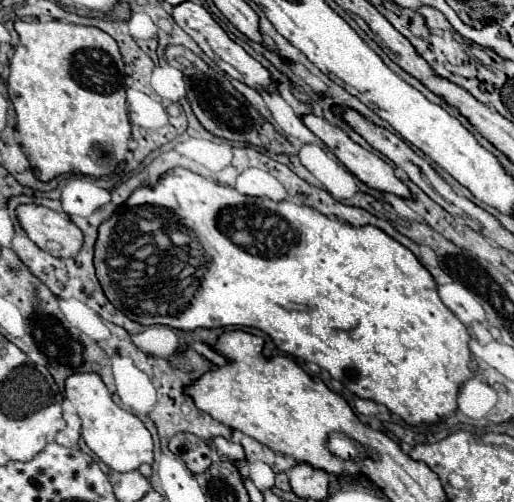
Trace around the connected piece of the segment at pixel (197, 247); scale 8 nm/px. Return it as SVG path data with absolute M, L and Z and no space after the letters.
M173 168L163 174L155 188L141 186L137 188L129 200L119 206L109 220L99 226L99 240L95 244L95 270L97 278L105 290L109 302L121 310L131 320L137 320L145 326L165 324L179 330L195 330L195 328L219 328L219 326L253 326L271 336L277 348L289 356L315 362L323 370L327 370L335 380L341 380L345 388L359 398L369 398L387 406L393 414L403 418L411 426L419 426L425 422L439 422L441 418L451 416L457 410L457 394L463 382L473 378L469 368L471 362L471 332L467 326L441 302L437 294L437 284L427 268L415 258L415 254L387 236L377 226L351 226L343 224L335 218L327 218L315 208L297 206L289 200L273 202L267 198L249 198L239 194L231 186L221 186L201 174L195 174L185 168Z

